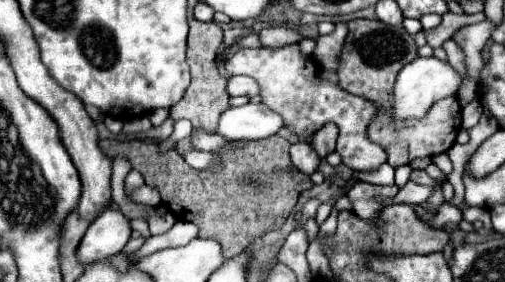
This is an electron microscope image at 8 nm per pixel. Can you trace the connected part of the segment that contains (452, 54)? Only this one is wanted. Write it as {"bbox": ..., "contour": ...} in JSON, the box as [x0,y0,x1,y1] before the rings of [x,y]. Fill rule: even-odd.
{"bbox":[442,39,466,77],"contour":[[[448,39],[442,47],[444,47],[446,53],[448,53],[448,63],[464,77],[464,75],[466,75],[466,67],[464,67],[464,55],[462,55],[460,47],[458,47],[452,39]]]}

